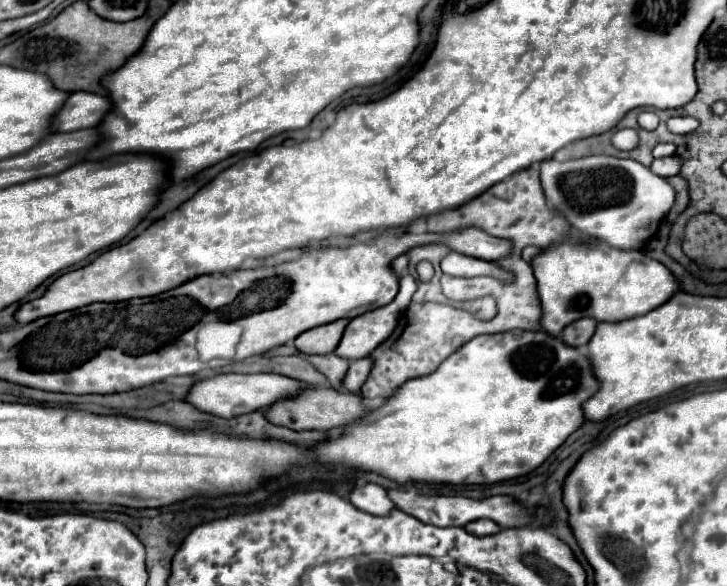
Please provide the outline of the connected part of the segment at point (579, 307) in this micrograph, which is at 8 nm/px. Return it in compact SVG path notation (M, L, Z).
M567 239L537 255L531 267L543 305L541 325L551 335L559 335L563 327L583 317L619 323L645 315L683 289L681 281L663 263L639 251L613 249L603 241L597 245L577 245L577 241Z

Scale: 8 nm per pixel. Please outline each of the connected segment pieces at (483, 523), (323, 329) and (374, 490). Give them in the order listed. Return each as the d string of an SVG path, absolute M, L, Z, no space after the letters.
M481 519L481 521L473 521L469 525L465 525L465 529L477 537L487 537L487 535L495 535L501 531L501 527L489 519Z
M337 319L331 323L319 325L315 329L309 329L295 339L295 347L305 355L323 355L323 353L335 351L347 325L349 325L349 319Z
M367 483L363 487L353 489L349 495L349 501L357 509L371 513L371 515L377 515L377 517L387 517L395 509L395 503L389 499L387 491L375 483Z

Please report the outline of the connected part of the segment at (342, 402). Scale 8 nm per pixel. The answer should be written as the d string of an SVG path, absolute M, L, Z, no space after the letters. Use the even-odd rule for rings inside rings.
M321 387L321 389L301 389L295 397L283 397L281 401L269 405L269 409L265 411L265 419L271 421L273 425L281 425L293 431L305 429L329 431L333 427L347 425L349 421L353 421L353 417L361 417L361 413L365 413L361 397L351 393L339 393L331 387Z

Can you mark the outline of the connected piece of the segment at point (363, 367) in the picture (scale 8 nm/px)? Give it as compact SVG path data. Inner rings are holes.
M371 357L351 361L351 367L349 367L349 373L347 373L345 381L343 381L343 387L347 391L359 391L361 385L365 383L365 379L369 377L371 369L373 369L373 359Z

